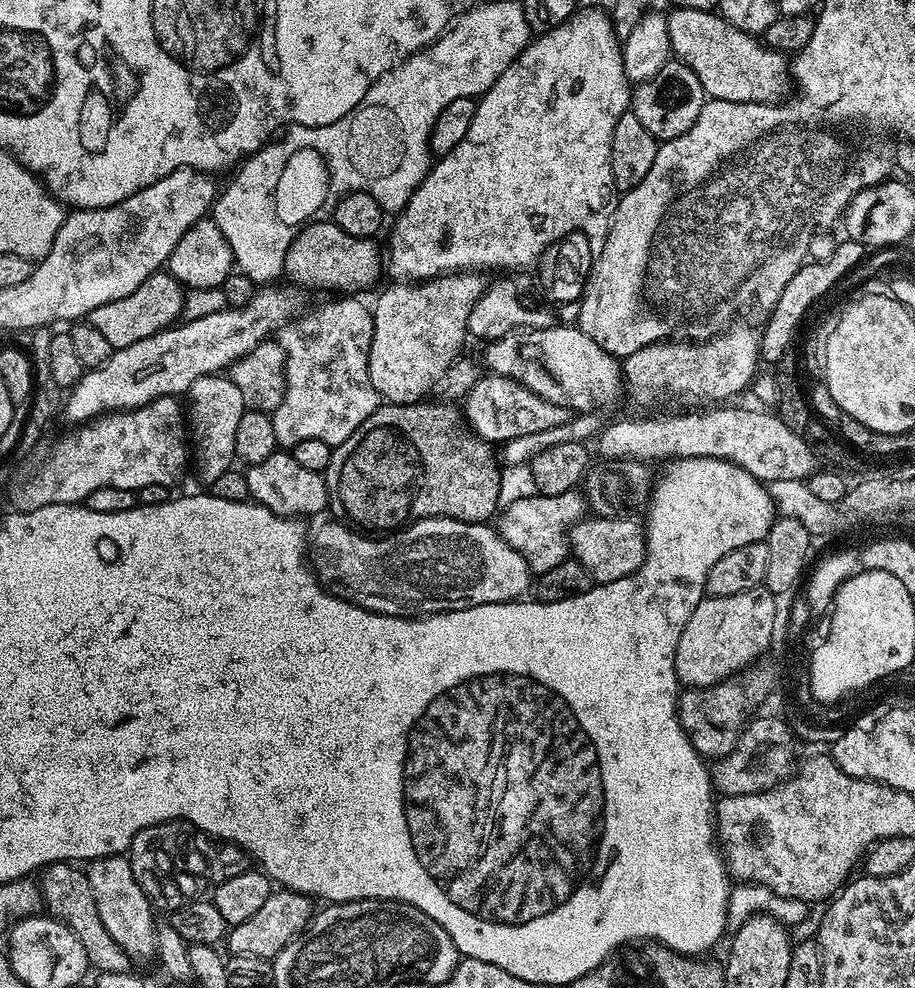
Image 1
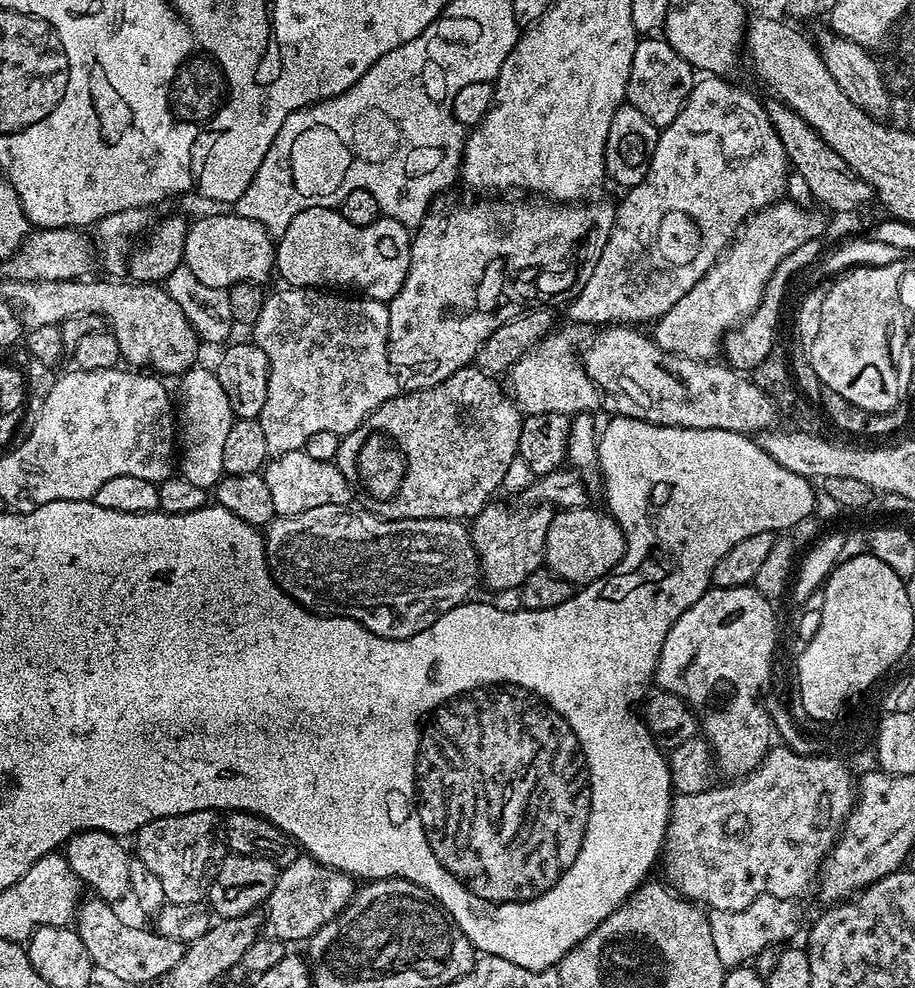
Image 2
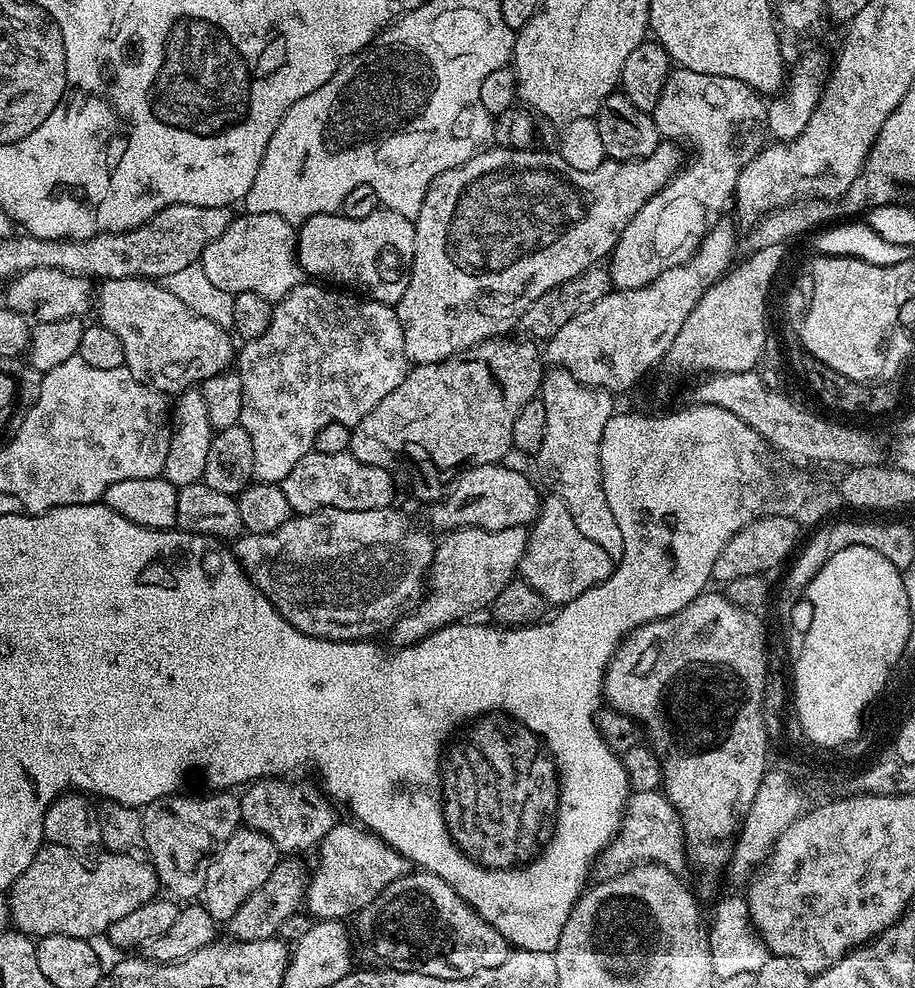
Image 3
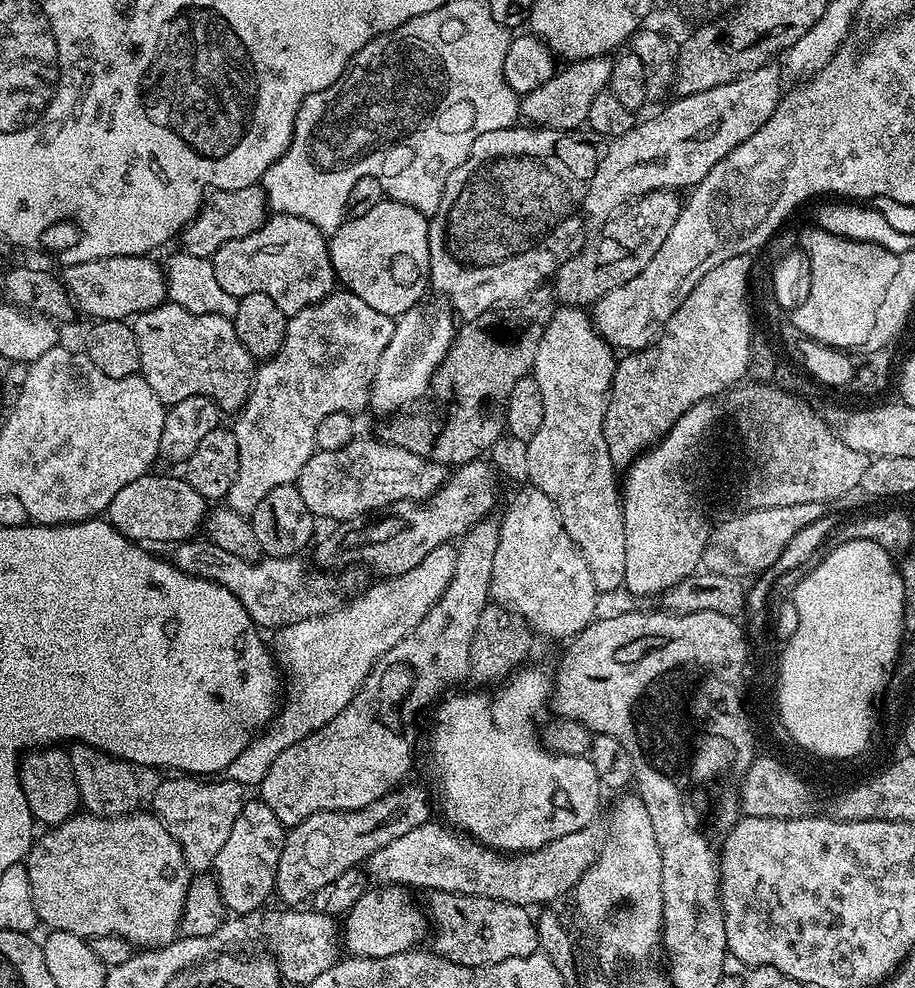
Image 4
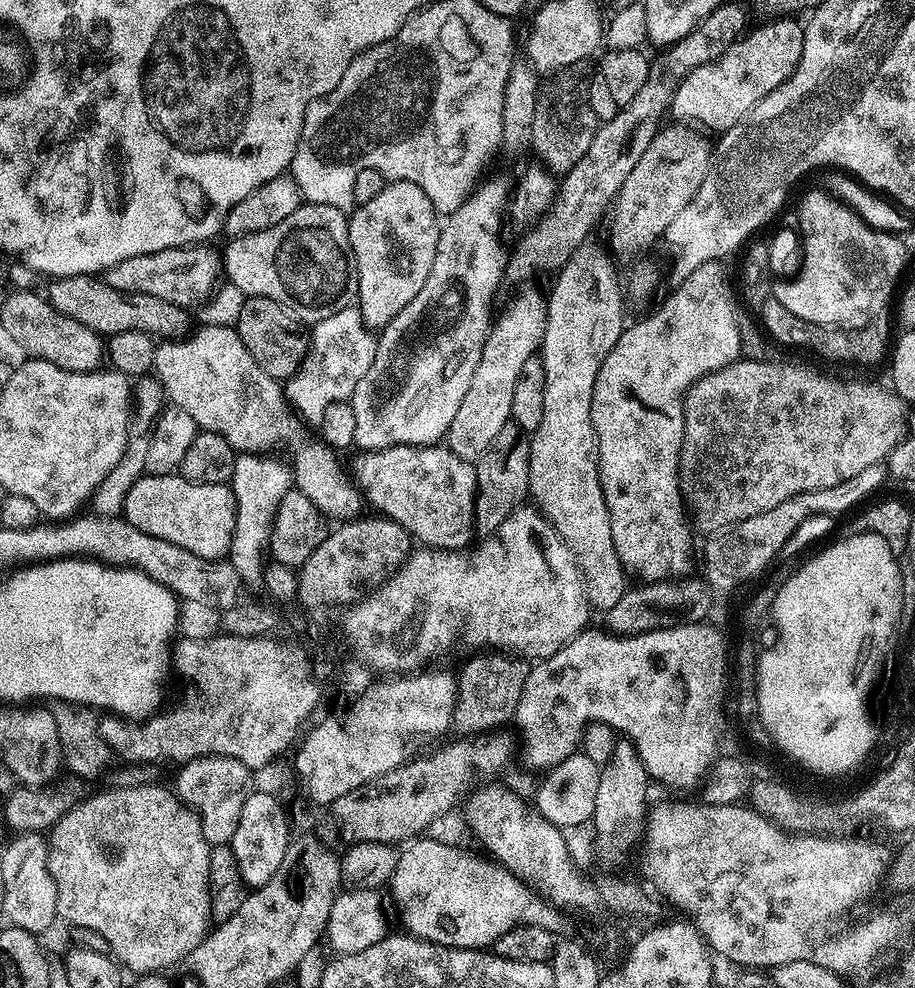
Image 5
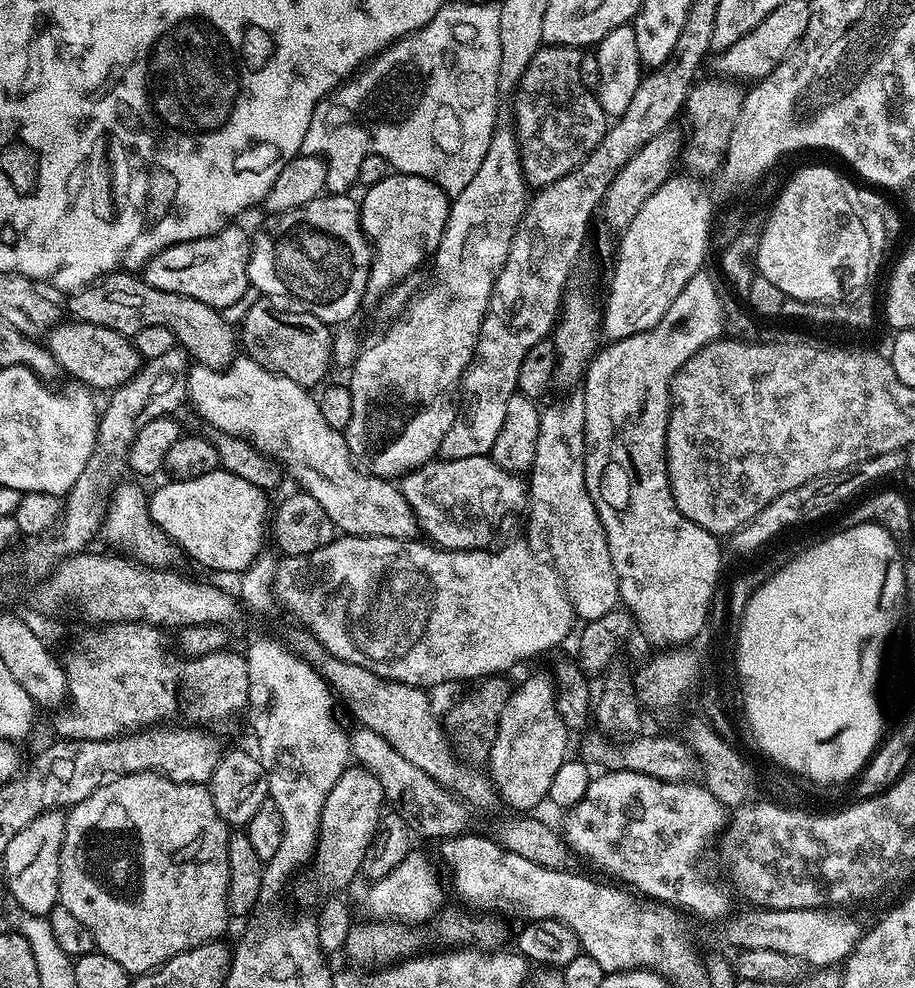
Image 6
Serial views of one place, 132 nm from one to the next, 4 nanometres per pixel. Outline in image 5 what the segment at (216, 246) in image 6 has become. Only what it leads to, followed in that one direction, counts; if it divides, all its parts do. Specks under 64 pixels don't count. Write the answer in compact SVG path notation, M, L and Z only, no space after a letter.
M212 246L167 248L154 254L126 258L126 262L118 262L107 269L106 283L118 292L148 294L185 310L195 309L212 296L218 284L216 275L219 277L222 272L222 260L217 249L215 252L208 247Z

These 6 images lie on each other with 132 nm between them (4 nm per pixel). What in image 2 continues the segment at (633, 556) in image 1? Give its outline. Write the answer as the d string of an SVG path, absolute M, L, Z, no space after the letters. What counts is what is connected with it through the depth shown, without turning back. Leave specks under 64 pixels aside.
M593 506L583 508L562 508L553 515L550 522L550 530L546 530L546 550L544 551L544 564L549 572L560 576L563 580L569 580L573 586L592 584L608 575L612 569L618 566L620 559L624 557L624 532L620 525L605 511L599 512Z

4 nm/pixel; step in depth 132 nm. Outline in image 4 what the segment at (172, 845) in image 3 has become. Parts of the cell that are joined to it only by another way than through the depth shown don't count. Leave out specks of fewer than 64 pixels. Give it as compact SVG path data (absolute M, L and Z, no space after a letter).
M191 774L173 775L173 780L164 780L152 792L151 811L166 826L166 830L179 842L184 860L189 869L196 874L204 874L215 865L218 858L218 850L226 843L230 829L234 827L234 818L242 810L246 802L245 785L231 778L197 778Z

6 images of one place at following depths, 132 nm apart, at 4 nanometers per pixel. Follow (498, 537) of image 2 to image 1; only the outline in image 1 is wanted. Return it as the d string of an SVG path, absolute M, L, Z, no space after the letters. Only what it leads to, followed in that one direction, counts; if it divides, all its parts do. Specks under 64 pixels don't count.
M579 491L553 496L534 495L520 498L506 506L498 516L498 531L507 544L514 546L522 558L526 558L528 569L533 574L554 570L561 562L569 559L568 533L586 516L586 501Z

